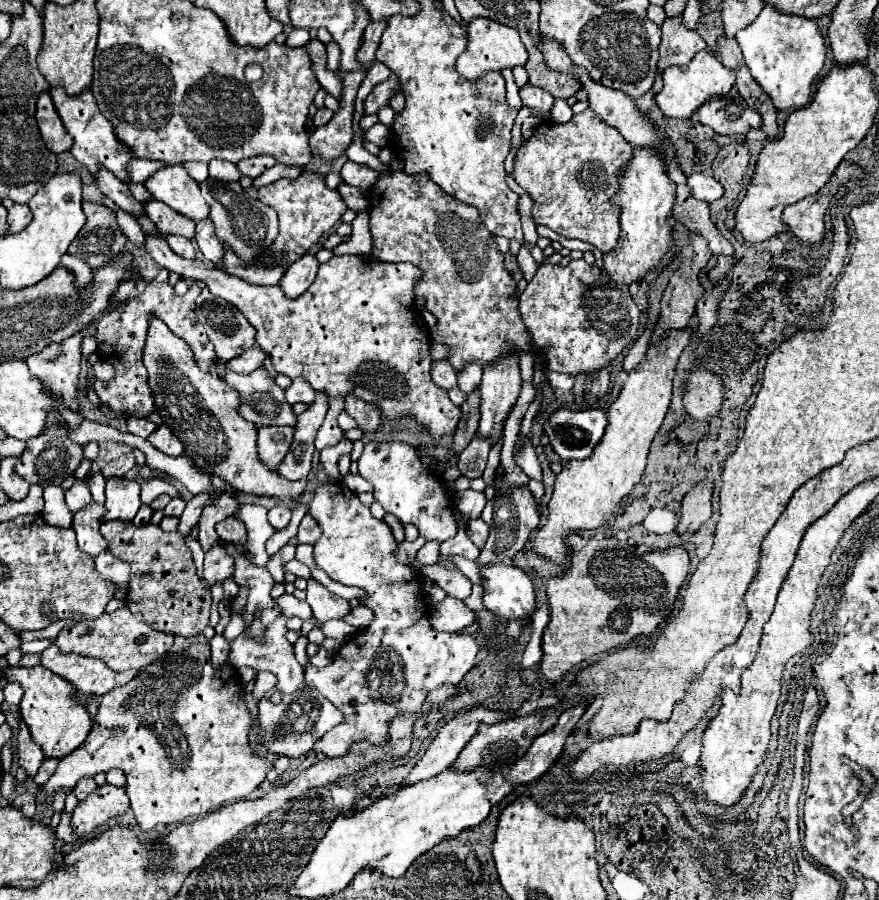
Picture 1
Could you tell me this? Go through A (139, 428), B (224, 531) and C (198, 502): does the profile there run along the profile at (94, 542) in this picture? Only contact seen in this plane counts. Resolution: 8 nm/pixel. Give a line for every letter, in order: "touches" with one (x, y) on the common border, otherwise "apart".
A: apart
B: apart
C: apart

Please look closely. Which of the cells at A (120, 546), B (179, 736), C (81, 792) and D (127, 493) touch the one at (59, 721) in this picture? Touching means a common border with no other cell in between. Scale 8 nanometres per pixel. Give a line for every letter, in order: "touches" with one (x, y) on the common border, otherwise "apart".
A: apart
B: touches (80, 745)
C: apart
D: apart

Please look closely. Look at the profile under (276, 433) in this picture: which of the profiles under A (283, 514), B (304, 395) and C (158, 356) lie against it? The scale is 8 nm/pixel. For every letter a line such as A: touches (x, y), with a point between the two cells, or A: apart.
A: apart
B: apart
C: touches (258, 455)

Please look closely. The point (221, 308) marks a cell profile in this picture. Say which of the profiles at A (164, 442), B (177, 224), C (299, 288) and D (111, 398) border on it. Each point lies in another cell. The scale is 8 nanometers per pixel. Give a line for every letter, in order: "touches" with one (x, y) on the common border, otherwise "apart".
A: apart
B: apart
C: apart
D: touches (203, 325)

